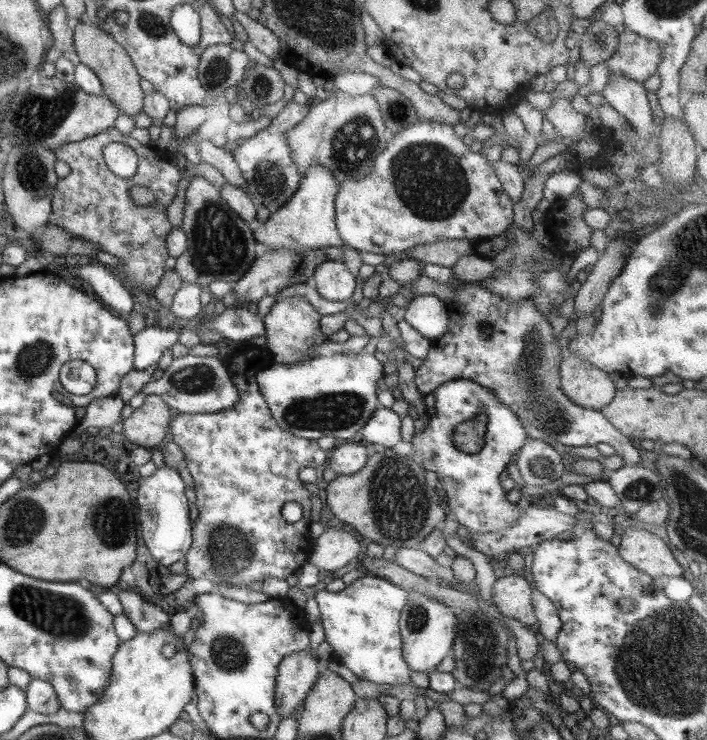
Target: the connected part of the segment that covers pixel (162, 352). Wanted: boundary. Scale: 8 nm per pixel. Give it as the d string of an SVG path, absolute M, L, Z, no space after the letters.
M157 325L144 327L134 336L134 369L145 370L155 362L160 363L178 340L178 328L168 329Z

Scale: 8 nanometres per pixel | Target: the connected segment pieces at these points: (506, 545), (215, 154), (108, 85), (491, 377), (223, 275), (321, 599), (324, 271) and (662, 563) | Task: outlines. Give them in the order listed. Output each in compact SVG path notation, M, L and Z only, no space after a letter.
M532 505L528 507L524 514L520 515L520 519L512 527L492 533L470 534L470 537L473 538L476 550L483 552L494 562L503 558L508 559L508 556L514 552L518 552L520 548L524 548L525 546L537 546L544 541L556 539L559 534L574 529L574 525L576 525L576 522L574 522L572 516L566 516L566 514L556 511L555 507L549 506L543 509Z
M202 142L198 146L198 152L204 162L218 168L227 182L241 188L248 194L246 179L238 166L233 151L227 151L224 147L218 148L218 146L214 146L210 142Z
M79 22L74 25L74 47L80 62L94 71L103 86L103 94L106 95L112 104L122 113L131 118L143 110L143 100L145 94L140 86L141 76L137 73L133 61L128 56L128 52L114 40L110 38L108 32L104 32L96 25L86 25Z
M424 264L422 274L440 282L452 284L456 290L455 299L448 304L449 327L442 338L432 341L428 354L415 369L414 384L423 396L434 392L441 384L449 380L468 379L477 382L481 387L495 392L495 398L500 403L507 404L526 429L530 439L550 443L552 441L572 447L593 447L597 443L607 443L616 450L616 454L624 459L625 466L646 466L643 453L634 448L629 437L624 436L601 413L594 409L584 408L574 404L560 388L559 364L563 359L560 347L553 335L550 320L535 307L533 299L523 298L509 302L501 296L496 296L489 288L476 282L463 282L453 277L450 268L438 264Z
M195 175L191 178L189 187L186 189L186 205L184 209L183 231L187 236L187 250L176 260L173 269L181 277L183 282L190 284L209 285L215 280L235 283L256 260L256 243L252 231L252 225L242 220L230 205L222 198L220 188L212 185L212 180Z
M366 574L340 592L328 592L322 587L315 598L321 612L325 640L333 650L332 659L344 664L359 680L392 686L411 682L411 670L403 657L399 627L402 609L409 604L408 591L382 577Z
M342 260L322 262L316 267L313 277L322 298L332 302L351 301L356 288L356 276L348 271Z
M628 527L616 541L616 547L628 564L652 578L683 576L682 567L674 559L669 545L650 531Z

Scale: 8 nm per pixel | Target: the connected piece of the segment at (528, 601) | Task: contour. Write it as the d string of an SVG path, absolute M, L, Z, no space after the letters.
M508 575L496 579L492 587L492 601L502 615L519 620L525 625L537 624L537 616L532 606L534 587L524 576Z

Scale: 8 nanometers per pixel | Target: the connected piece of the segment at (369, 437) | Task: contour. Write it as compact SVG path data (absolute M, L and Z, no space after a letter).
M378 406L360 432L359 438L367 445L379 444L392 449L400 440L401 418L391 408Z

